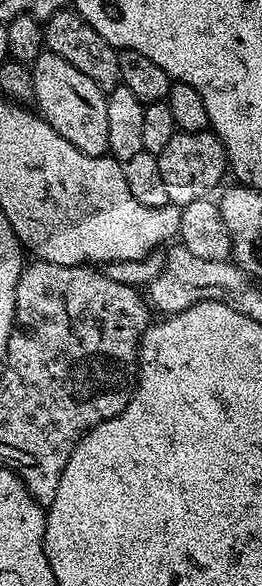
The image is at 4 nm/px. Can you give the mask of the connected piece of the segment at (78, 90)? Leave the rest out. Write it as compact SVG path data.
M43 51L31 68L33 74L33 90L38 115L65 138L77 150L87 156L108 155L109 146L109 114L107 113L107 98L102 88L93 82L93 78L85 78L81 70L69 66L65 58L52 52Z

